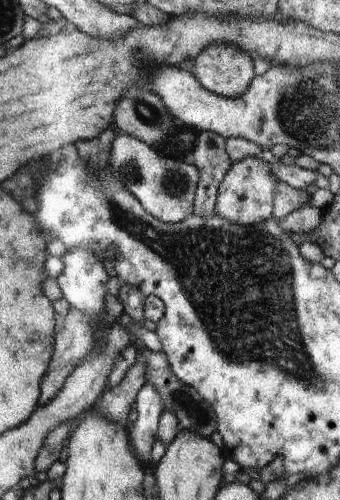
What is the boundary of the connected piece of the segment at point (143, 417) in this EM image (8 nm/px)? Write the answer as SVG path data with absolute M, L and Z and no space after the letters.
M145 385L138 393L135 401L138 418L130 423L130 440L140 458L150 462L151 449L156 441L156 430L163 414L160 394L156 394L154 386Z

